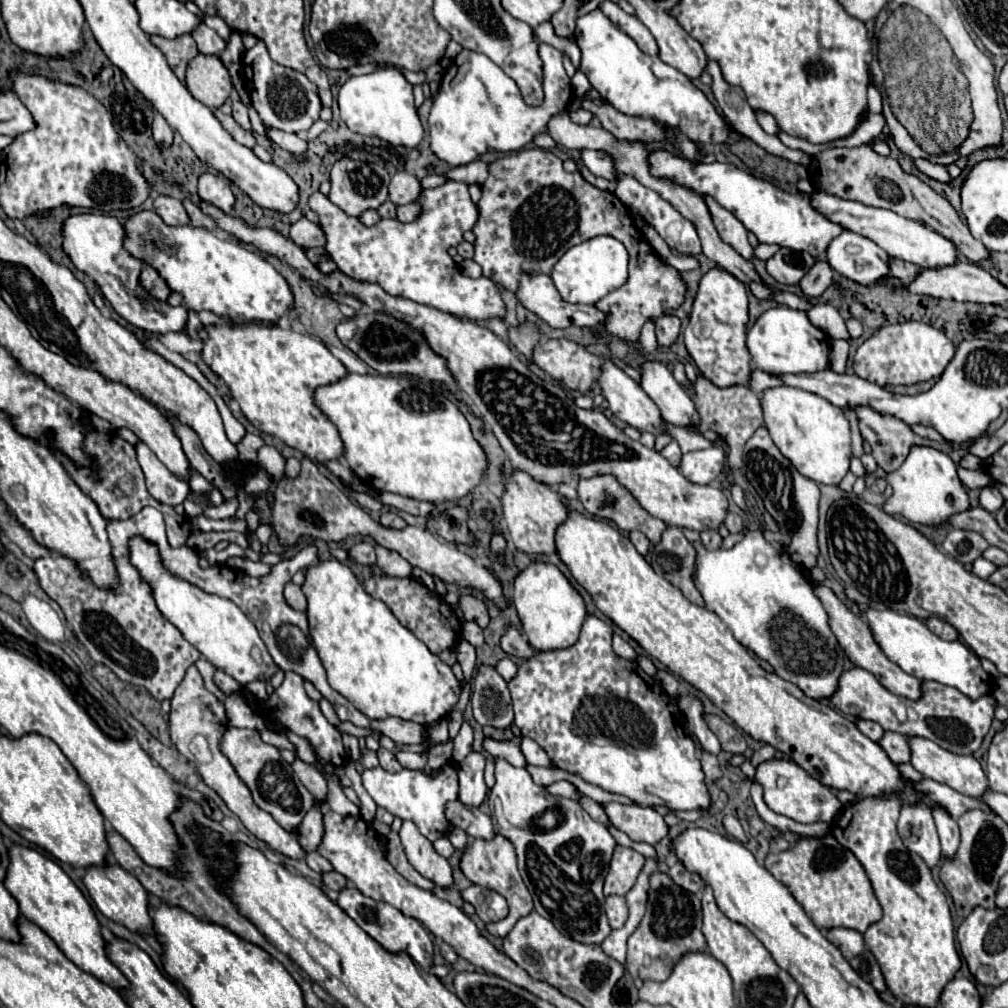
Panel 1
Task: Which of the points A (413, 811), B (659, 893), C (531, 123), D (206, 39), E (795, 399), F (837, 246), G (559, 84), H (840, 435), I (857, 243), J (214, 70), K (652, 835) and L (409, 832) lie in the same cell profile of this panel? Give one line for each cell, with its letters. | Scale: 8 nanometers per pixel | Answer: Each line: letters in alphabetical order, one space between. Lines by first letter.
A
B
C G
D
E H
F I
J
K
L

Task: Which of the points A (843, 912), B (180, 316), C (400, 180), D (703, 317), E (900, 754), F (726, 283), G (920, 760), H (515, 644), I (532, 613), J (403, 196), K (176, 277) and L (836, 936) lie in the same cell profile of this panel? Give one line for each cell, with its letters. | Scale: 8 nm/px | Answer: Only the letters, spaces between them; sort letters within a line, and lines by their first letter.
A
B
C J
D F
E
G
H
I
K
L

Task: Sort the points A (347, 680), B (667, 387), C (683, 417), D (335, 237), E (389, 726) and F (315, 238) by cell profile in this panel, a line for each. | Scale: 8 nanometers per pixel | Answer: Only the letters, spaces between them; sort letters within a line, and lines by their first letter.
A
B C
D
E
F

